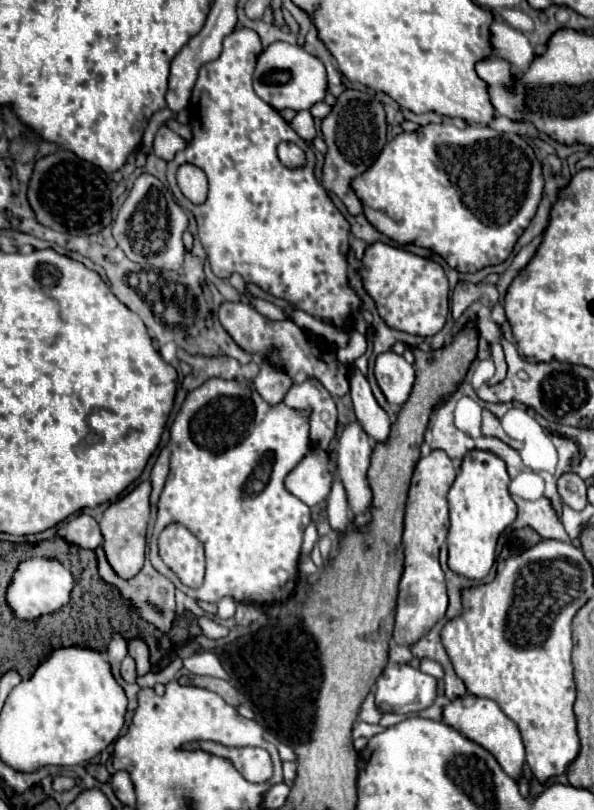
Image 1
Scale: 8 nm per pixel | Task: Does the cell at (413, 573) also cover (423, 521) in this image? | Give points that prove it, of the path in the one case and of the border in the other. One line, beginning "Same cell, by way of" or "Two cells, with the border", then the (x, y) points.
Same cell, by way of (414, 550)

